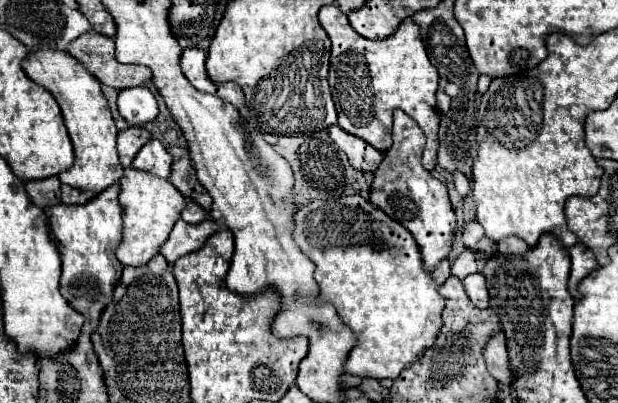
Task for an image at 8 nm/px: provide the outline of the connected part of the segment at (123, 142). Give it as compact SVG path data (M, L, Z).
M134 126L134 128L128 128L124 132L118 134L118 154L120 154L120 164L124 168L128 168L134 160L134 156L138 154L138 150L150 142L152 134L146 130L146 128L140 128L140 126Z

